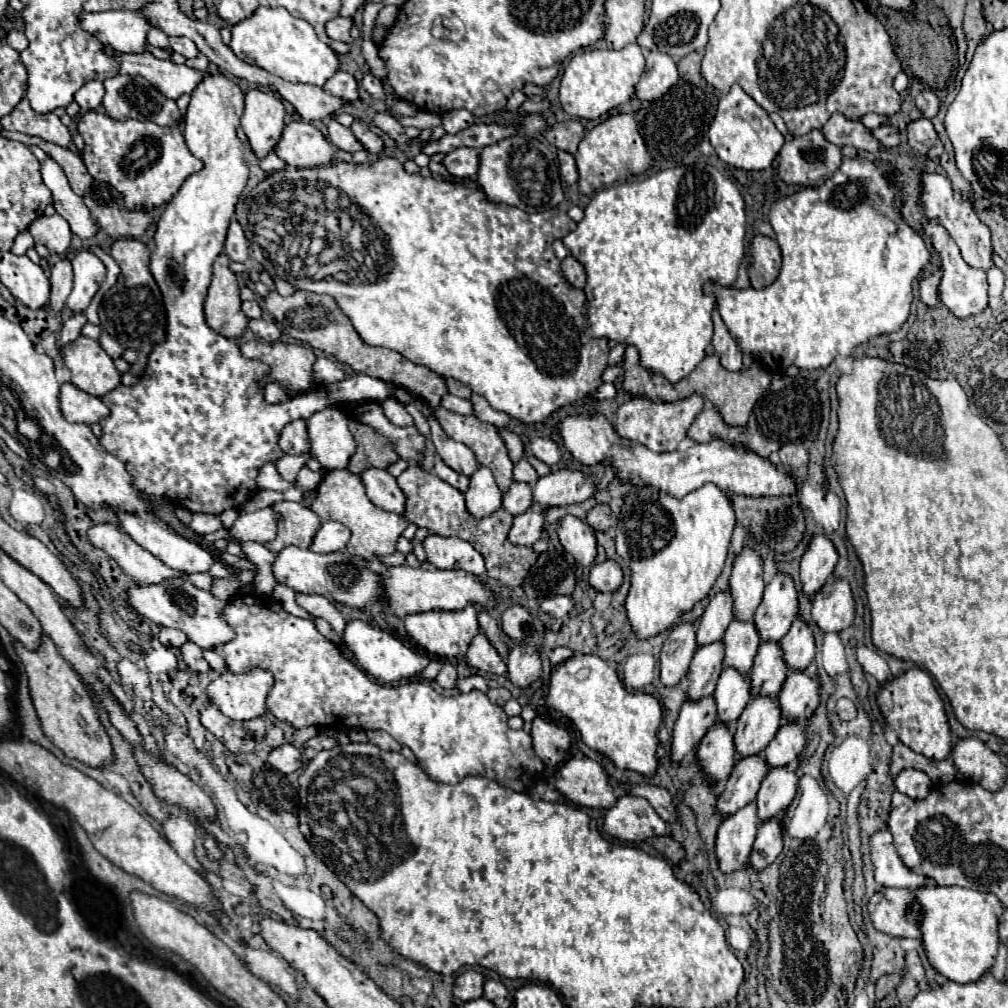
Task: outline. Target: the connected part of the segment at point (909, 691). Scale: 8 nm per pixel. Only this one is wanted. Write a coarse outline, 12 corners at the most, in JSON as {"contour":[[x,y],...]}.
{"contour":[[911,668],[877,696],[881,714],[917,754],[953,752],[931,676]]}

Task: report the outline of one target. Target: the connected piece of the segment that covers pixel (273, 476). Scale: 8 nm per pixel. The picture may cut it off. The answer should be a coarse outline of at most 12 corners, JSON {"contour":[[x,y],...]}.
{"contour":[[273,464],[259,472],[261,488],[285,492],[293,484],[275,472]]}

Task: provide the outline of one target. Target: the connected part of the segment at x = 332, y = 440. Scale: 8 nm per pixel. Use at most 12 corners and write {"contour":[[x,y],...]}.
{"contour":[[325,408],[307,420],[311,454],[345,468],[355,454],[349,416]]}

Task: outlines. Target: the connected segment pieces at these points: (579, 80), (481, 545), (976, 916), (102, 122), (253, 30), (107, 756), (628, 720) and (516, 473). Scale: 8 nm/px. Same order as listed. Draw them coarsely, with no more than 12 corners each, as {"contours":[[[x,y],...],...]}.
{"contours":[[[637,44],[575,54],[559,100],[595,120],[635,94]],[[417,464],[397,478],[405,518],[483,554],[489,578],[523,584],[537,552],[507,540],[513,516],[487,518]],[[921,886],[915,900],[931,966],[957,984],[997,960],[993,896]],[[85,112],[89,174],[129,210],[167,204],[203,168],[177,126]],[[285,8],[231,28],[229,48],[287,82],[323,86],[337,54]],[[43,634],[15,650],[45,736],[91,768],[113,762],[89,690]],[[589,654],[547,702],[617,768],[657,772],[661,704]],[[521,458],[515,464],[515,482],[537,482],[535,468]]]}

